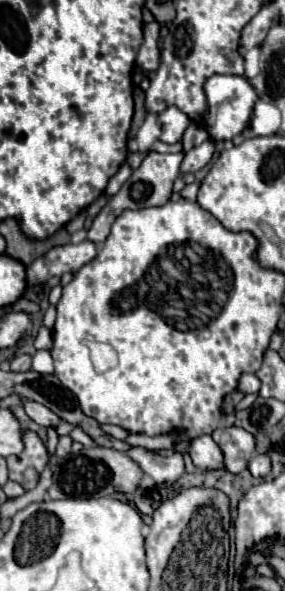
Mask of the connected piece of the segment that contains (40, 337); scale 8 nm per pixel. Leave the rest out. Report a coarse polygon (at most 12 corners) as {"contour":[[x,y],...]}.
{"contour":[[42,327],[34,339],[36,349],[52,349],[52,331]]}

